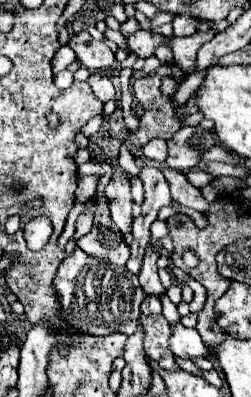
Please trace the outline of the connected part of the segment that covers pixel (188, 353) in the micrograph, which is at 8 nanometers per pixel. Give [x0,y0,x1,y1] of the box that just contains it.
[170,325,210,359]

